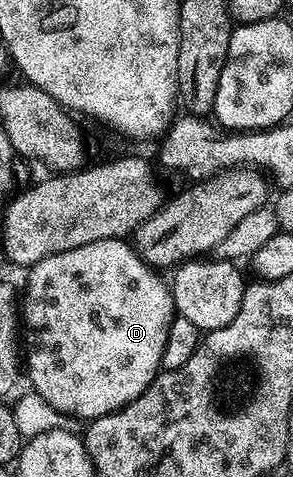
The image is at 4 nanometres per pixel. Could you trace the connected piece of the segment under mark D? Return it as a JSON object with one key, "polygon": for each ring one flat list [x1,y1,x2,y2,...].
{"polygon":[[102,239,93,241,93,245,81,245,81,249,69,249,65,253,53,253,39,263,34,263,26,272,27,296,21,299,21,327,27,330,27,345,25,341,25,375,31,378,34,394,45,402,53,405,62,416,76,415,82,421,100,419,103,415,113,413,133,401,145,391,158,376,161,368,161,353,168,337,169,325,175,320,175,298,171,295,170,286,159,280,160,272,152,269,142,257,136,253,134,246,127,239]]}

